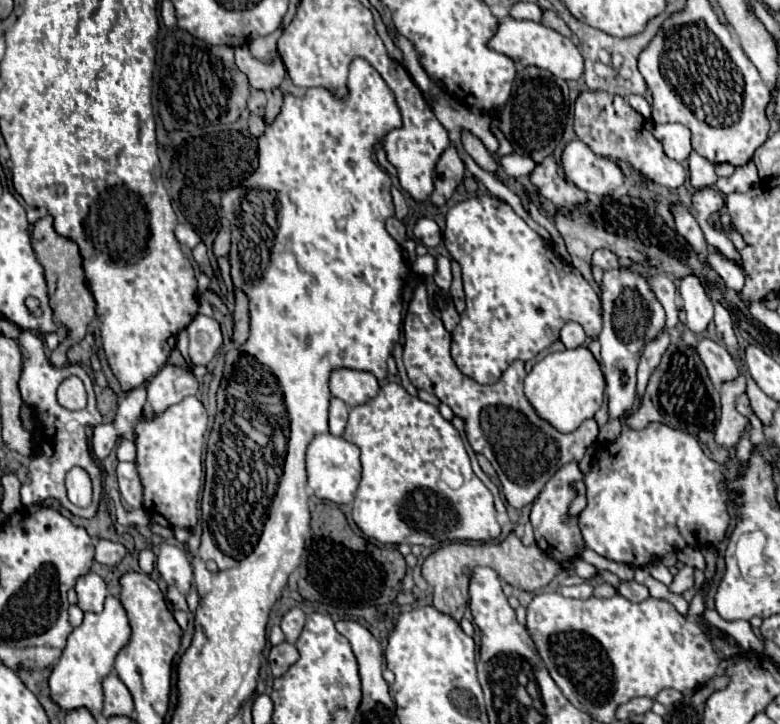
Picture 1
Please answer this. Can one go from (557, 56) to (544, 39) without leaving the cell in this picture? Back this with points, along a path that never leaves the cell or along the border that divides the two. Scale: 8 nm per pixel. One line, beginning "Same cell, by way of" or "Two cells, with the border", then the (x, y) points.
Same cell, by way of (554, 46)

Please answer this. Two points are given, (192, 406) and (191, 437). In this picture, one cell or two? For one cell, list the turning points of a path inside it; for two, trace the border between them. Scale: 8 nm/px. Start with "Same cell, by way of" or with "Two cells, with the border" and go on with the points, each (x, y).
Same cell, by way of (190, 422)

